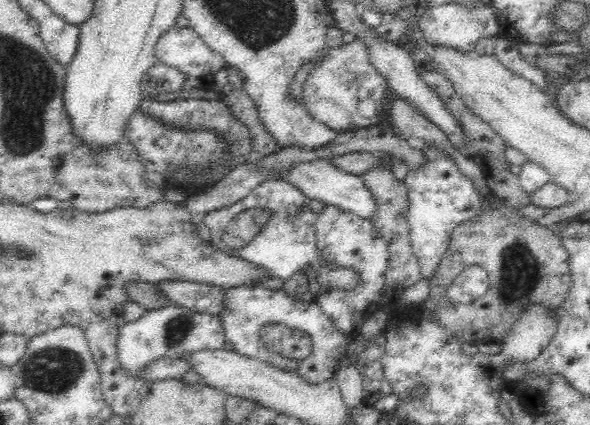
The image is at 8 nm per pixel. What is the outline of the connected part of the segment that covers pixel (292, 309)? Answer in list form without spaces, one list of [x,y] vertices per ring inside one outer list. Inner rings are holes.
[[[236,286],[223,289],[224,309],[218,313],[224,328],[225,338],[234,345],[234,351],[250,358],[259,358],[272,366],[297,372],[312,384],[332,378],[341,367],[339,359],[346,355],[352,336],[337,330],[332,321],[324,314],[315,300],[305,302],[302,299],[290,298],[279,290],[267,290],[260,287]],[[266,326],[286,326],[311,337],[314,350],[310,356],[300,359],[289,359],[275,353],[262,343],[262,330]]]

